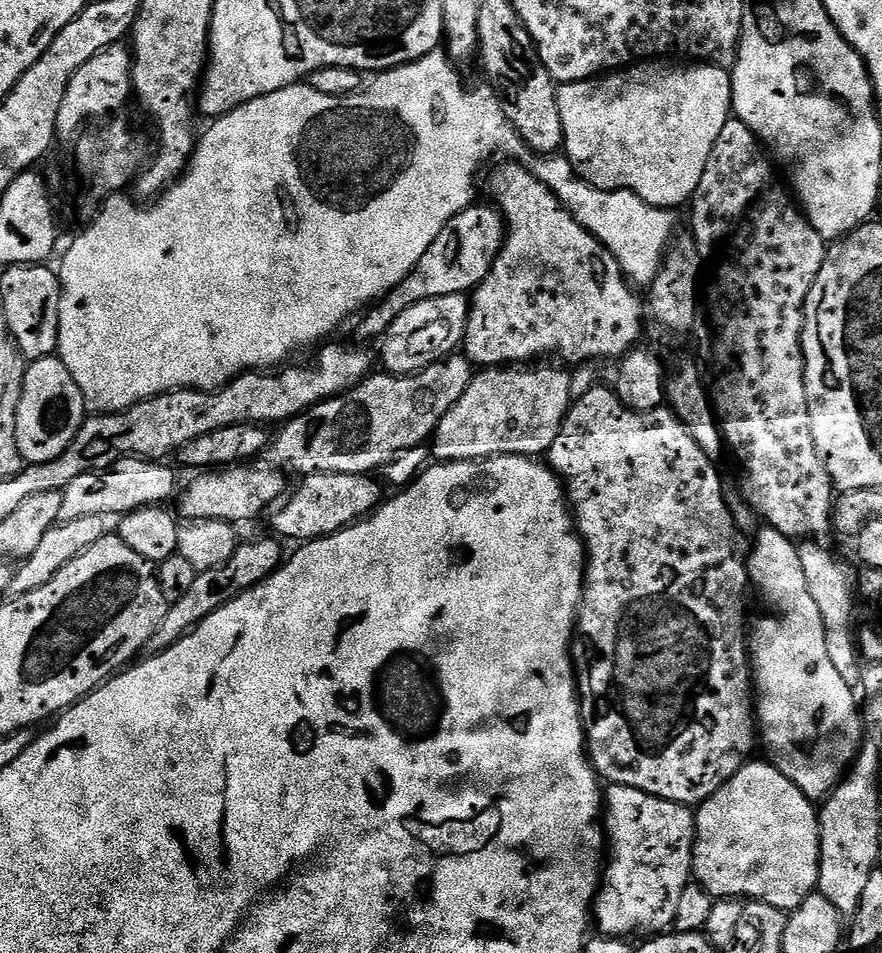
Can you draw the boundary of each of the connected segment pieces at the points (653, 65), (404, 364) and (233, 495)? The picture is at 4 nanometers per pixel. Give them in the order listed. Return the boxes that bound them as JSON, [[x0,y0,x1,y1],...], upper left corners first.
[[556,62,733,210],[378,294,469,376],[179,466,286,526]]

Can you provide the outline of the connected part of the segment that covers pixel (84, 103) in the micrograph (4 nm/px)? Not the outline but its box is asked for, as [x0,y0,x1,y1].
[56,43,133,141]

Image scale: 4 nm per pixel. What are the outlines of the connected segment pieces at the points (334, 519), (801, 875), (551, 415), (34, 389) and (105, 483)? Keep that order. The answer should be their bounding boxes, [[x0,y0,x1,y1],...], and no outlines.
[[271,472,382,542],[692,759,820,913],[430,366,574,461],[18,355,86,464],[58,458,181,523]]

